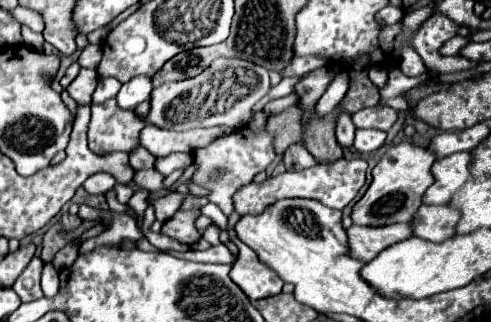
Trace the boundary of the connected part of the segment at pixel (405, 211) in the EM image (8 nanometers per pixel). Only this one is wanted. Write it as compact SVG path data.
M413 143L391 145L381 161L373 169L373 183L361 197L361 201L353 207L353 223L355 225L391 225L397 221L411 221L417 209L423 203L425 191L433 185L435 177L431 173L431 165L437 155Z

